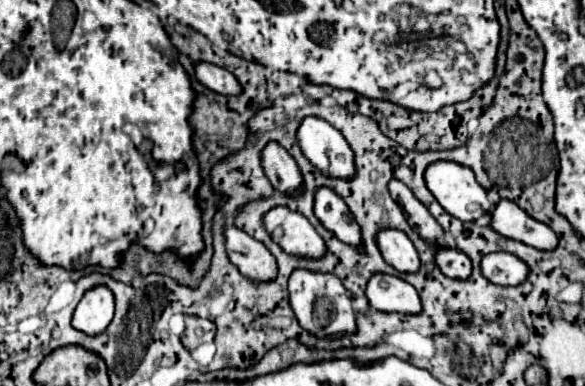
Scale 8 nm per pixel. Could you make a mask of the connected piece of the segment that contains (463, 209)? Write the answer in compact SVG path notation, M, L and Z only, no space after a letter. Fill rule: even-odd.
M456 161L430 163L424 171L424 181L426 181L426 187L430 189L430 193L436 197L436 201L444 207L444 211L460 221L474 221L474 219L482 217L484 213L488 213L488 209L492 207L492 203L486 197L486 189L482 189L482 185L476 181L472 169L466 165L460 165Z

